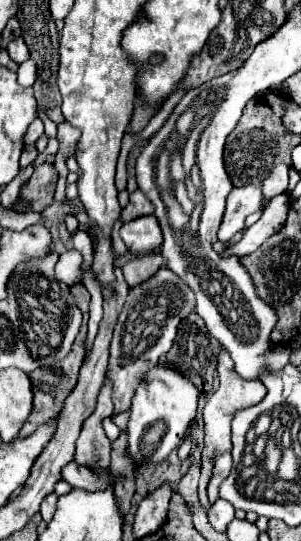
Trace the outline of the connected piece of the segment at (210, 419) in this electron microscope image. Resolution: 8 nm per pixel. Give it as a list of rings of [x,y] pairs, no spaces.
[[[220,350],[220,354],[218,354],[216,372],[218,372],[218,378],[220,378],[220,386],[218,386],[218,390],[208,398],[208,402],[204,404],[204,410],[202,410],[206,436],[204,436],[204,450],[202,450],[202,478],[200,478],[198,494],[200,494],[200,502],[202,502],[204,510],[210,508],[208,496],[206,496],[206,484],[208,484],[210,472],[212,472],[212,458],[214,458],[216,454],[228,452],[228,450],[232,448],[232,442],[230,442],[230,422],[232,422],[232,418],[234,418],[234,412],[240,410],[240,408],[254,406],[254,404],[262,402],[262,396],[266,396],[266,386],[264,386],[260,380],[246,380],[246,378],[240,378],[240,376],[234,372],[234,362],[232,362],[232,358],[230,358],[230,354],[228,354],[226,350]]]

